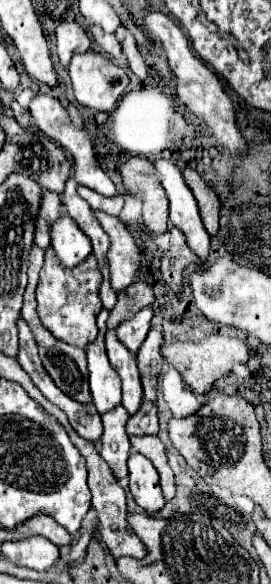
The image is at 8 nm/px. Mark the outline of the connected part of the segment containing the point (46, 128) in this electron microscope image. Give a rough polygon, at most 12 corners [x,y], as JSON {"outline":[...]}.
{"outline":[[51,95],[29,103],[35,125],[75,163],[75,181],[115,195],[87,129]]}

